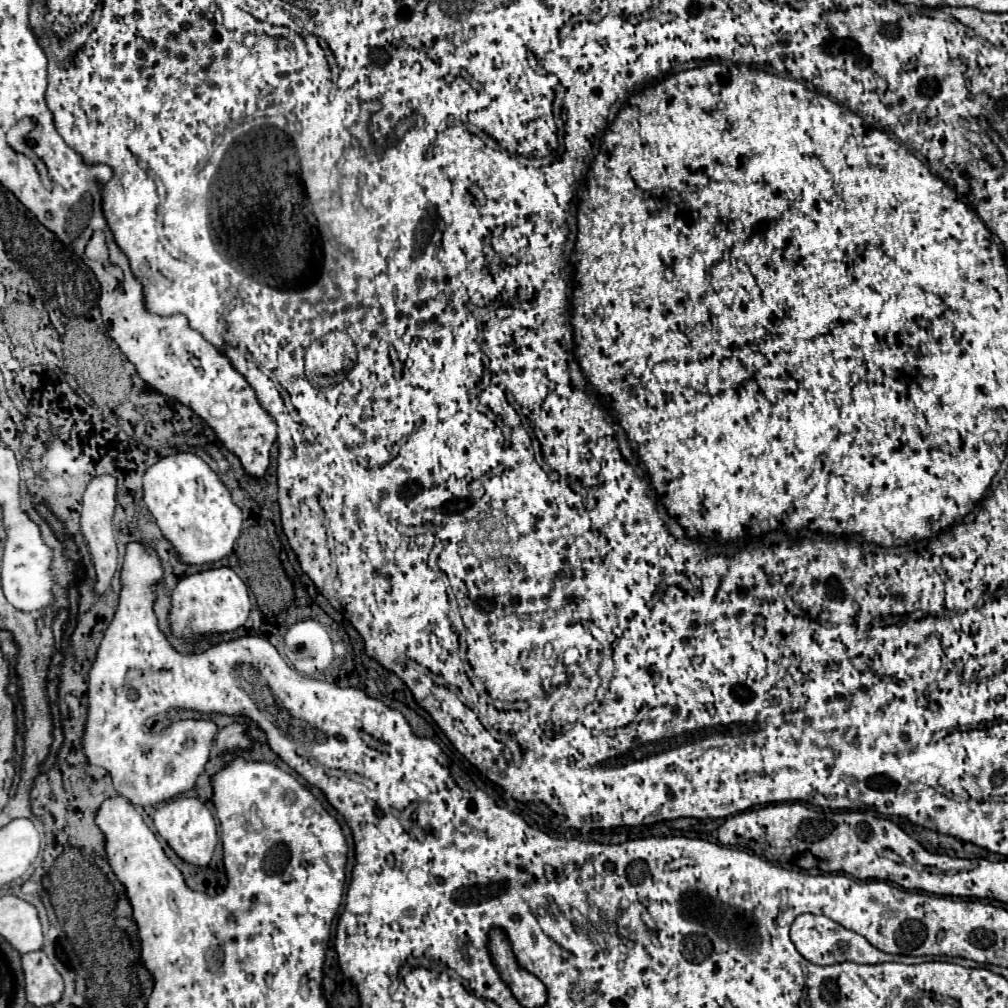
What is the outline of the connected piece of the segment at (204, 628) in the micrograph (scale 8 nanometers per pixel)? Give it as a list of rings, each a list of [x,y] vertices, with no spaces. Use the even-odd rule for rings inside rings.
[[[229,566],[209,568],[179,580],[177,588],[173,590],[171,604],[173,604],[169,614],[171,630],[175,636],[187,638],[187,640],[193,640],[195,636],[205,636],[205,634],[233,632],[241,624],[245,624],[251,608],[245,582]]]

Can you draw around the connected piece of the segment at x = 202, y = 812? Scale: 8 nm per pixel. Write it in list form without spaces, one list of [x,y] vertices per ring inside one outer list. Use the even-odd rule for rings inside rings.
[[[175,798],[165,802],[155,812],[155,828],[185,862],[195,866],[209,864],[217,844],[217,824],[211,810],[199,798]]]

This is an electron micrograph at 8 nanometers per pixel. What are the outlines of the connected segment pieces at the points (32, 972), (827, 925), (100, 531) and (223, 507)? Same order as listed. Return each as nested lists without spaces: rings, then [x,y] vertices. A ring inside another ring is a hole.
[[[43,950],[23,956],[23,972],[27,982],[27,1000],[33,1006],[51,1006],[61,1000],[65,992],[63,978]]]
[[[801,914],[793,920],[791,924],[791,942],[795,944],[797,952],[809,960],[811,964],[819,966],[829,966],[829,964],[839,964],[839,962],[855,962],[855,964],[879,964],[879,962],[903,962],[905,956],[901,954],[885,954],[871,946],[863,936],[843,928],[841,924],[829,920],[827,916],[815,916],[815,914]]]
[[[103,474],[103,476],[95,476],[85,494],[83,494],[83,512],[81,512],[81,532],[89,544],[91,556],[93,556],[93,564],[97,570],[97,586],[95,592],[103,594],[105,588],[111,584],[111,578],[117,570],[117,544],[115,544],[115,536],[113,536],[113,514],[115,514],[115,506],[117,506],[117,478]]]
[[[175,452],[153,464],[143,476],[143,500],[163,536],[187,564],[221,560],[239,538],[243,522],[241,508],[231,500],[231,492],[211,466],[193,452]]]

